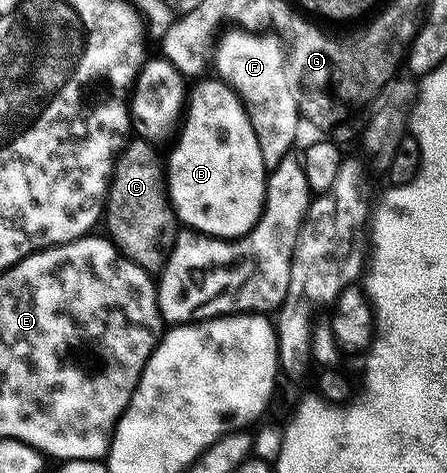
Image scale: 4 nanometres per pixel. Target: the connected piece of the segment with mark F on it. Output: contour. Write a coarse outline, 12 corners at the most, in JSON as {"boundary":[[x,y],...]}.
{"boundary":[[238,28],[214,50],[264,167],[291,153],[300,124],[275,35]]}

